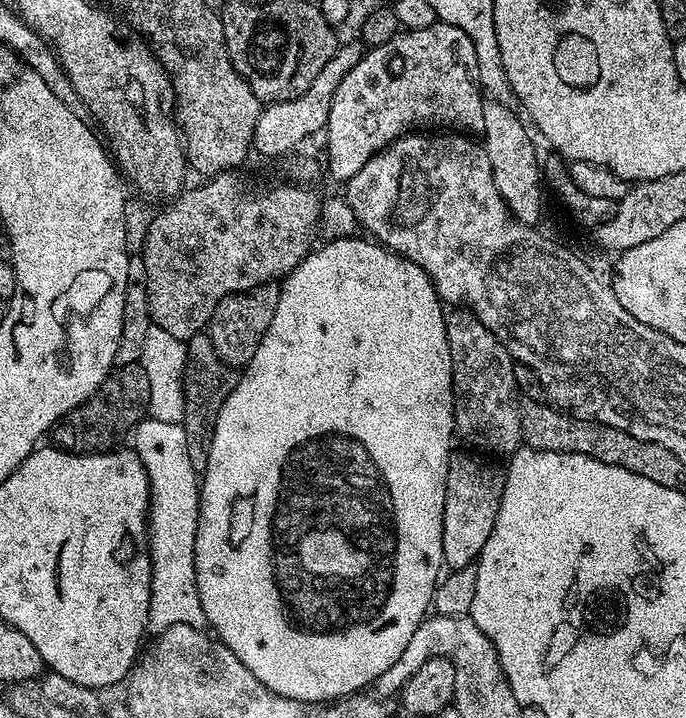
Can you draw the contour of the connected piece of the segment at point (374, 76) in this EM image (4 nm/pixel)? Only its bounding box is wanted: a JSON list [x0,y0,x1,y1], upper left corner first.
[326,22,485,182]

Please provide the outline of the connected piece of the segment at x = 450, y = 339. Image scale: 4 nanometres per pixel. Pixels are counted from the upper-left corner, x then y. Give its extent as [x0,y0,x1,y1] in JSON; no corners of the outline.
[446,306,522,457]

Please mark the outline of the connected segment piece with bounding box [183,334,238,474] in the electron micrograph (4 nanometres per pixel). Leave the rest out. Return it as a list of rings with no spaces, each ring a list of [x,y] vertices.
[[[197,334],[187,341],[188,357],[184,367],[184,429],[186,430],[186,451],[190,453],[190,466],[197,474],[203,474],[210,462],[210,446],[218,422],[218,414],[226,398],[234,390],[238,379],[237,369],[218,358],[214,342],[207,334]]]

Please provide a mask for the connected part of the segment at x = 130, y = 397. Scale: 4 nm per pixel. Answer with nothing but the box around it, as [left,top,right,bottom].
[50,362,150,456]

